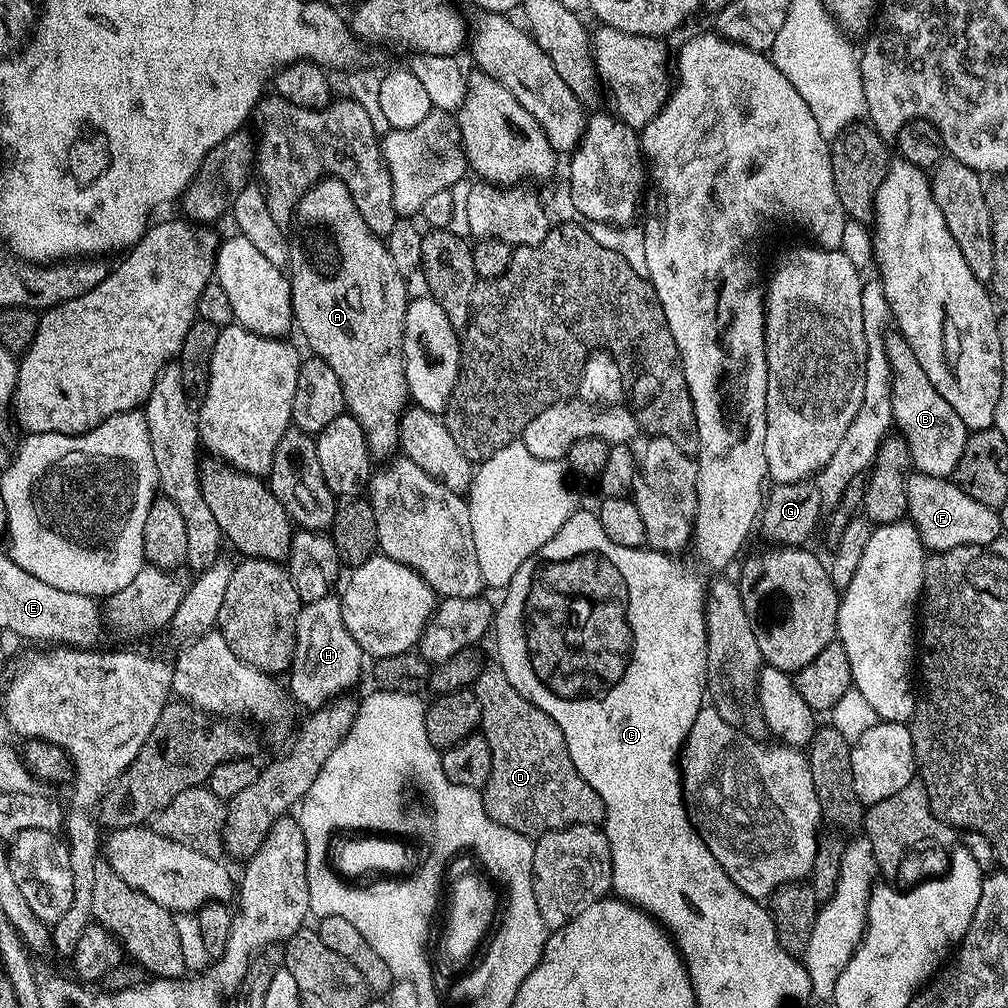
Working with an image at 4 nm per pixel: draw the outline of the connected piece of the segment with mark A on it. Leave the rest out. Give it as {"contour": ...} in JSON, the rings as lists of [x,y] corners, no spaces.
{"contour":[[[335,178],[317,180],[311,188],[308,188],[300,196],[299,202],[296,203],[295,220],[296,233],[293,236],[291,233],[290,236],[288,263],[286,265],[288,285],[292,287],[292,318],[295,327],[298,332],[300,328],[305,342],[312,347],[310,349],[311,355],[322,358],[322,362],[326,362],[326,366],[330,366],[330,370],[334,370],[338,382],[342,382],[342,394],[344,395],[344,406],[347,415],[353,416],[362,426],[364,433],[368,435],[369,452],[376,458],[380,458],[380,456],[384,456],[383,458],[391,457],[399,449],[400,414],[410,400],[408,387],[406,386],[406,370],[404,369],[404,319],[406,318],[406,310],[410,299],[406,278],[398,270],[398,266],[394,266],[394,258],[390,258],[387,243],[381,237],[375,236],[370,230],[370,226],[366,226],[366,222],[362,222],[362,214],[358,214],[358,206],[354,206],[350,190],[341,180]]]}

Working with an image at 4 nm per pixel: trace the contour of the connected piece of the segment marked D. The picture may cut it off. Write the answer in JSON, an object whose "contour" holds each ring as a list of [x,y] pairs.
{"contour":[[[492,662],[478,674],[474,691],[482,706],[479,731],[490,742],[492,769],[482,789],[486,814],[502,826],[529,838],[553,828],[575,824],[599,825],[604,819],[602,798],[574,770],[562,730],[538,706],[534,706],[506,678],[499,663]]]}

